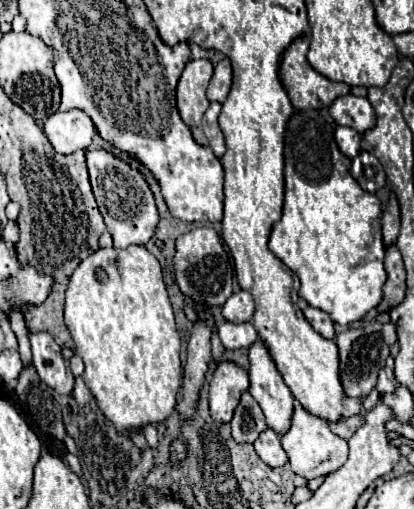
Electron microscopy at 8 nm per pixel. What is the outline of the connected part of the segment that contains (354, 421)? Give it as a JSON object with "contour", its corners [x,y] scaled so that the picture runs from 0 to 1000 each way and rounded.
{"contour":[[[870,809],[870,813],[860,813],[860,817],[845,817],[845,821],[836,821],[831,829],[816,829],[816,833],[792,829],[792,833],[797,833],[797,845],[802,845],[807,853],[816,853],[816,857],[831,861],[831,864],[841,864],[841,861],[860,849],[860,841],[879,833],[879,809]]]}

